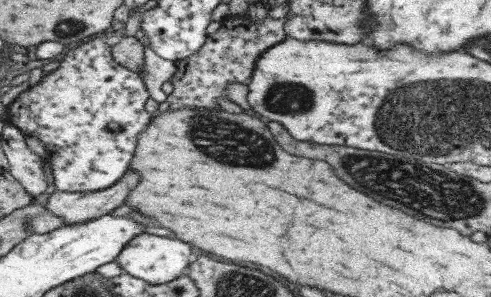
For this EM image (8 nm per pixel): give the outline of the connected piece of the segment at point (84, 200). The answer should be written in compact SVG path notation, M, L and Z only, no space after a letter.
M129 172L119 184L95 192L57 191L44 204L55 216L69 224L81 224L112 213L117 206L125 204L131 190L139 184L139 174Z

